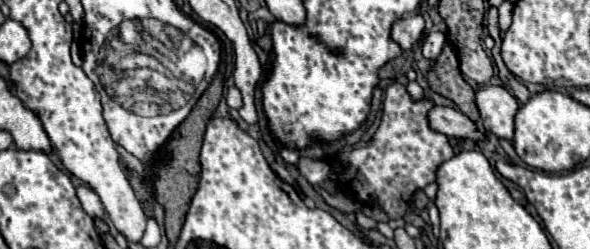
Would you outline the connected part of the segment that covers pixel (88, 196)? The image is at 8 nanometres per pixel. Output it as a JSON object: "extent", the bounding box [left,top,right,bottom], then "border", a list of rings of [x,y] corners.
{"extent":[78,186,104,218],"border":[[[86,186],[78,188],[78,198],[82,202],[82,208],[86,214],[90,214],[92,218],[104,218],[104,206],[98,198],[98,194]]]}

